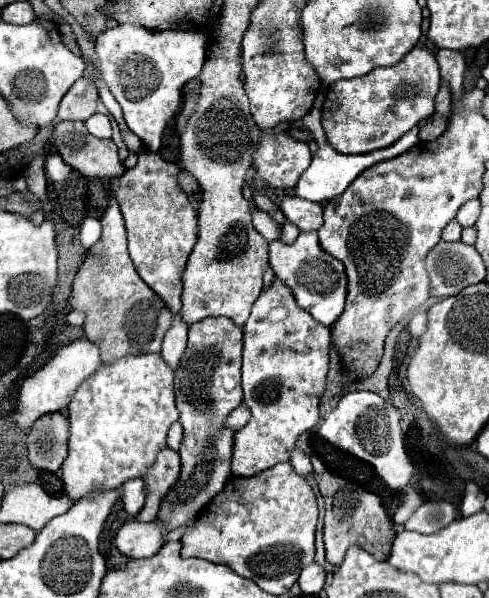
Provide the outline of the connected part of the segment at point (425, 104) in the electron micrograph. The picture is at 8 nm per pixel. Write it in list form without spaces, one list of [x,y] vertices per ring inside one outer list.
[[[417,44],[395,66],[375,68],[365,76],[335,82],[333,86],[329,86],[323,102],[323,128],[329,144],[341,154],[365,154],[391,146],[405,132],[409,132],[413,126],[417,126],[421,120],[429,118],[435,112],[435,96],[439,92],[439,86],[441,86],[441,76],[439,76],[437,58],[429,48],[421,44]]]

